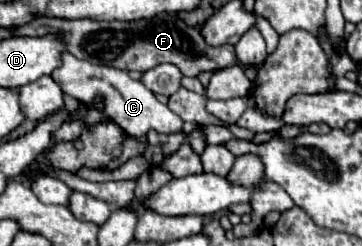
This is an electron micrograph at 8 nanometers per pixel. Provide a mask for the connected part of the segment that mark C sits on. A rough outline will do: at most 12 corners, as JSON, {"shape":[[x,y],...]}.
{"shape":[[68,51],[50,73],[80,103],[100,99],[128,135],[182,131],[182,119],[126,71]]}

